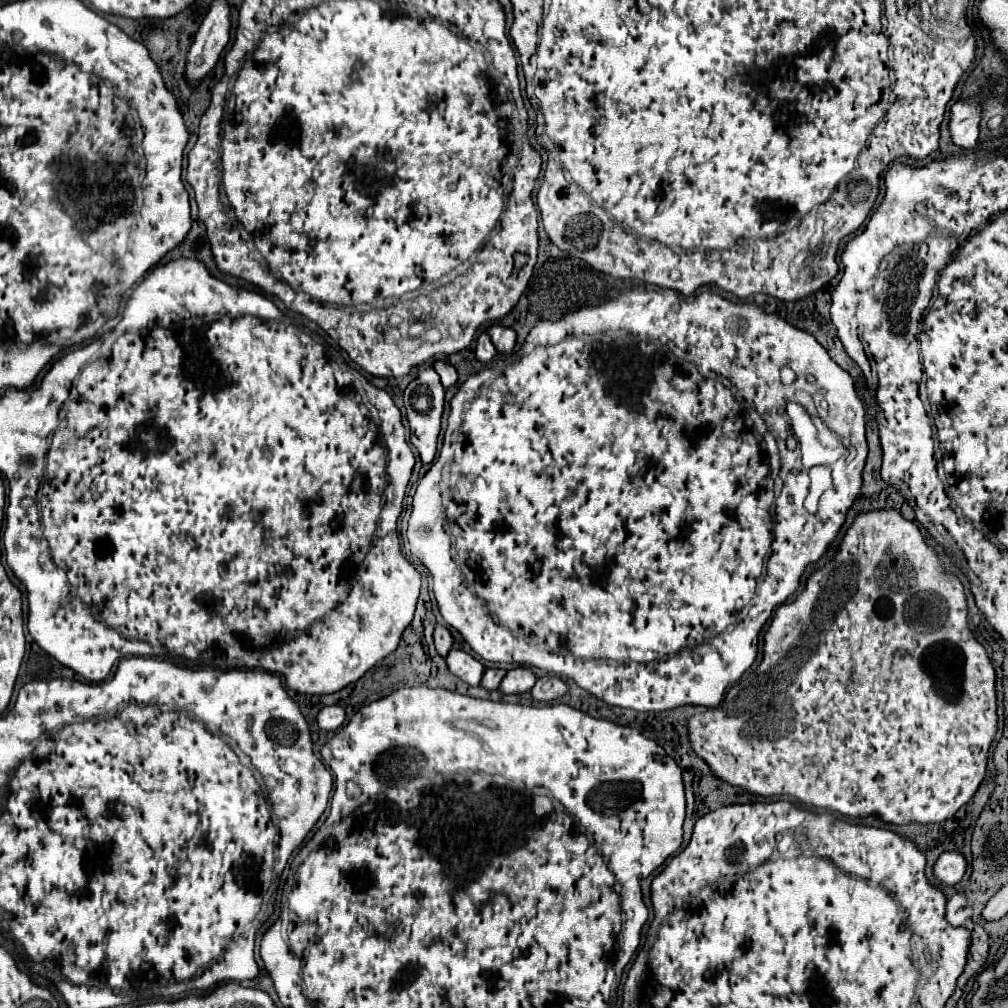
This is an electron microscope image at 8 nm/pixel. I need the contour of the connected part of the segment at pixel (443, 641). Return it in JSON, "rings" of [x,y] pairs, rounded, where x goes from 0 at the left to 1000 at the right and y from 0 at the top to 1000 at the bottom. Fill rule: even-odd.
{"rings":[[[433,621],[431,623],[431,641],[433,641],[435,649],[442,653],[444,645],[448,643],[448,631],[446,631],[446,625],[442,621]]]}

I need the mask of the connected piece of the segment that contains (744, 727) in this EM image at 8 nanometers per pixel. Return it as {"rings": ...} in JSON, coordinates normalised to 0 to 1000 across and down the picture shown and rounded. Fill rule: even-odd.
{"rings":[[[867,506],[867,508],[859,508],[859,510],[853,510],[847,520],[841,524],[831,548],[829,548],[829,554],[825,558],[821,558],[819,562],[815,562],[813,565],[810,565],[802,575],[800,575],[800,583],[798,587],[786,597],[786,599],[777,599],[770,605],[770,611],[758,631],[758,653],[754,657],[754,661],[742,669],[738,675],[734,675],[732,679],[728,679],[714,700],[710,702],[702,702],[698,708],[690,708],[685,712],[683,716],[683,724],[685,724],[685,736],[687,736],[687,744],[698,752],[702,756],[702,760],[706,762],[706,766],[710,770],[714,770],[716,774],[720,774],[722,778],[726,780],[734,780],[746,788],[754,788],[754,790],[784,790],[796,798],[802,798],[802,800],[812,800],[812,802],[821,802],[821,804],[827,804],[827,806],[833,806],[837,810],[843,810],[843,812],[857,812],[857,810],[871,810],[875,812],[877,815],[883,815],[883,817],[903,817],[903,815],[911,815],[911,817],[921,817],[921,815],[937,815],[940,812],[944,812],[952,800],[956,800],[958,796],[962,796],[962,792],[968,788],[970,780],[974,778],[976,774],[976,768],[978,768],[978,750],[980,750],[980,742],[982,742],[982,736],[986,734],[986,728],[988,728],[990,722],[990,710],[989,710],[989,692],[988,692],[988,669],[986,669],[986,661],[982,659],[982,653],[978,649],[978,645],[974,643],[974,639],[970,639],[960,623],[960,615],[958,615],[958,609],[960,609],[960,603],[958,603],[958,591],[956,591],[956,583],[954,583],[954,577],[948,573],[948,571],[942,571],[942,569],[937,569],[935,562],[933,562],[933,556],[931,552],[927,550],[927,546],[917,538],[911,522],[907,518],[899,518],[891,506]]]}

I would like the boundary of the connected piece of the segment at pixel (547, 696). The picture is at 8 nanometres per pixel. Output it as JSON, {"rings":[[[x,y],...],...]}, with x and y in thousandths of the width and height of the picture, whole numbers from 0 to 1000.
{"rings":[[[538,671],[528,683],[528,690],[534,696],[548,696],[563,687],[563,681],[554,671]]]}

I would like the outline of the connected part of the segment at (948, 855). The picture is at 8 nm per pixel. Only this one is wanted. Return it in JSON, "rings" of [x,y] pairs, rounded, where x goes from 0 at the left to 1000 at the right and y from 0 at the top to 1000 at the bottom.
{"rings":[[[935,845],[925,863],[927,863],[927,869],[935,877],[946,879],[954,873],[954,869],[958,865],[958,853],[952,845]]]}

